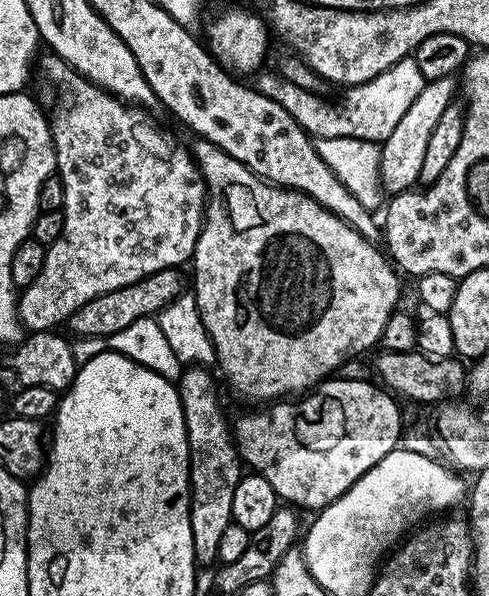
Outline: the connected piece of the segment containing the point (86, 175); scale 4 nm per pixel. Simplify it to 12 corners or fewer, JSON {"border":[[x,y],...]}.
{"border":[[39,58],[62,235],[18,297],[28,331],[191,262],[189,146]]}

